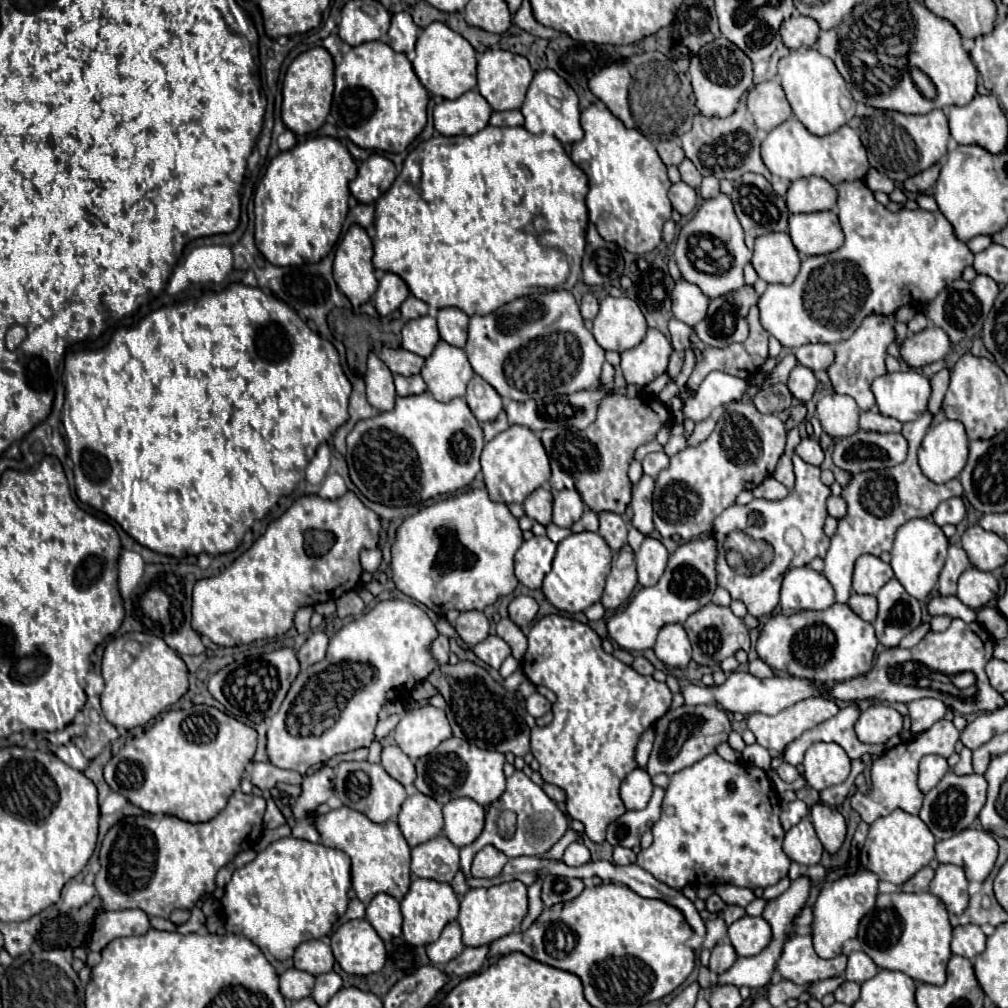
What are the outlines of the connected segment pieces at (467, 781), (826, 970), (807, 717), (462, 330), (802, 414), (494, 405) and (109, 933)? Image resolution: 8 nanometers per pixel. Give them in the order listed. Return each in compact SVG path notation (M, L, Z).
M450 737L448 741L440 743L434 753L416 761L418 777L414 781L414 787L424 795L434 797L434 801L438 801L440 805L448 803L450 799L468 797L480 803L482 807L488 807L504 793L506 777L502 773L502 767L504 767L502 753L478 749L474 745L468 745L462 739Z
M794 935L786 941L782 957L778 959L778 971L782 979L796 985L812 985L816 981L842 975L846 969L846 955L834 959L820 959L814 953L810 935Z
M814 697L814 699L804 699L804 701L798 701L796 705L780 711L778 715L770 717L770 715L762 715L762 713L752 713L748 715L746 719L746 725L748 729L756 735L756 741L766 747L770 753L780 753L790 741L794 741L796 737L800 737L804 731L816 727L818 723L834 717L838 713L838 707L832 699L824 699L824 697Z
M446 307L438 311L438 329L442 341L464 347L466 345L466 331L468 331L468 315L456 307Z
M804 403L794 405L794 407L792 407L792 411L790 411L788 429L790 429L790 427L798 427L798 425L800 425L800 423L806 419L806 415L808 415L808 409L806 409L806 405L804 405Z
M474 375L470 379L468 393L466 393L466 403L480 423L496 419L496 415L504 409L500 395L480 375Z
M128 909L128 911L100 911L94 921L92 951L102 951L110 941L118 937L130 937L130 935L144 935L150 929L148 915L140 909Z

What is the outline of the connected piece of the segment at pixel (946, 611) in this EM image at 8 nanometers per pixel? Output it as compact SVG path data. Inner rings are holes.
M934 597L928 601L926 605L928 615L936 617L936 615L950 615L954 619L962 619L966 623L976 621L976 611L966 607L958 597Z

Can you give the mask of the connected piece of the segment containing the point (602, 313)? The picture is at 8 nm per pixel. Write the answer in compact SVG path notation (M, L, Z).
M606 297L594 319L592 335L604 351L622 353L636 347L646 335L646 319L628 297Z

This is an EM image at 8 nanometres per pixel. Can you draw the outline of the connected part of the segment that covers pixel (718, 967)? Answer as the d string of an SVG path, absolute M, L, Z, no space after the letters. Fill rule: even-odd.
M716 945L716 947L712 949L708 969L710 969L712 973L722 975L722 973L726 973L726 971L732 967L734 961L736 961L736 951L734 951L732 945Z

